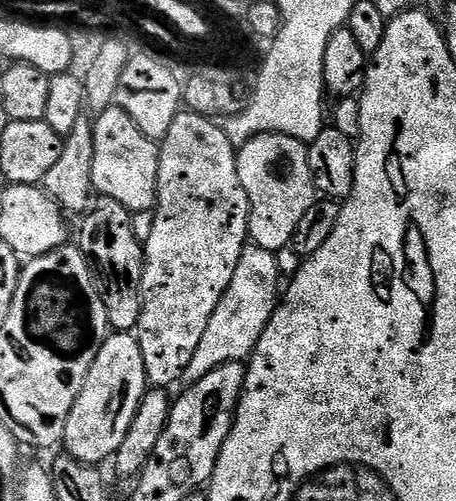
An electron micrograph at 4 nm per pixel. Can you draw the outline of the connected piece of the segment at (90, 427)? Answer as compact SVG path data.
M128 331L113 332L106 343L102 343L102 351L98 351L90 367L90 375L86 375L86 383L70 411L70 419L66 419L62 445L68 448L65 449L67 456L81 461L83 465L97 467L103 466L107 457L108 460L115 458L149 388L139 340Z

